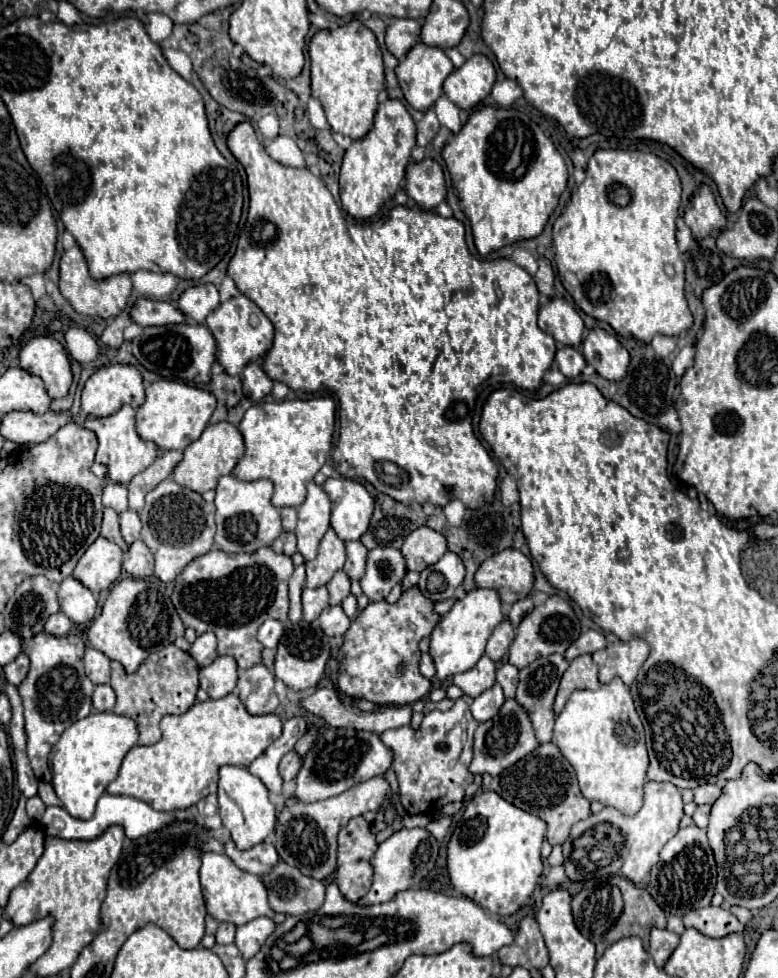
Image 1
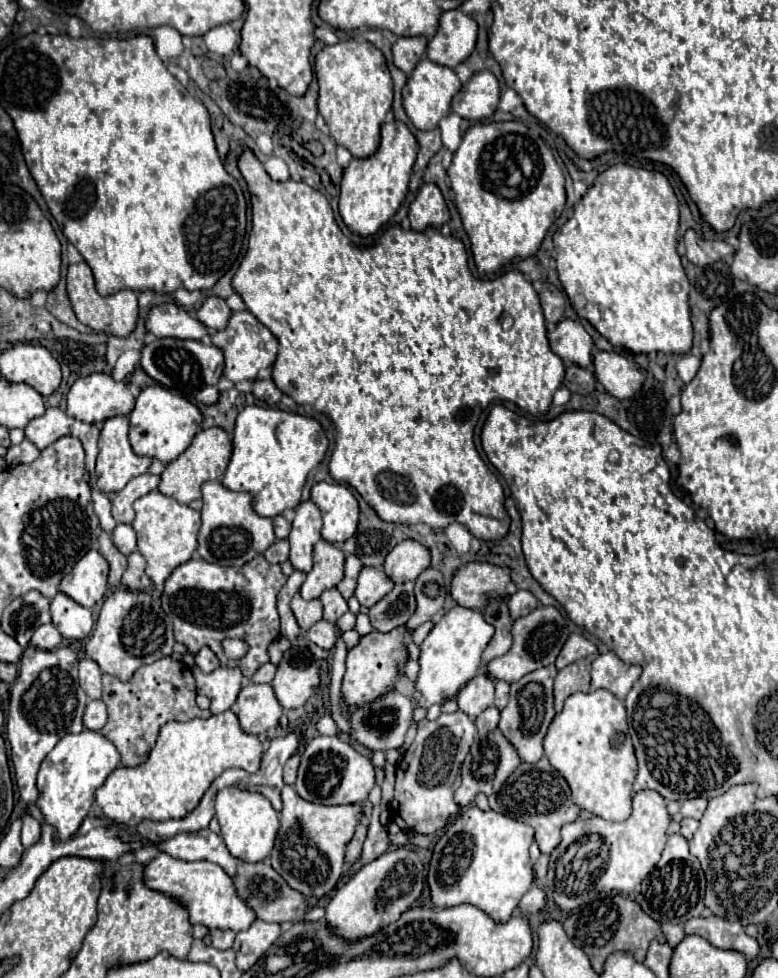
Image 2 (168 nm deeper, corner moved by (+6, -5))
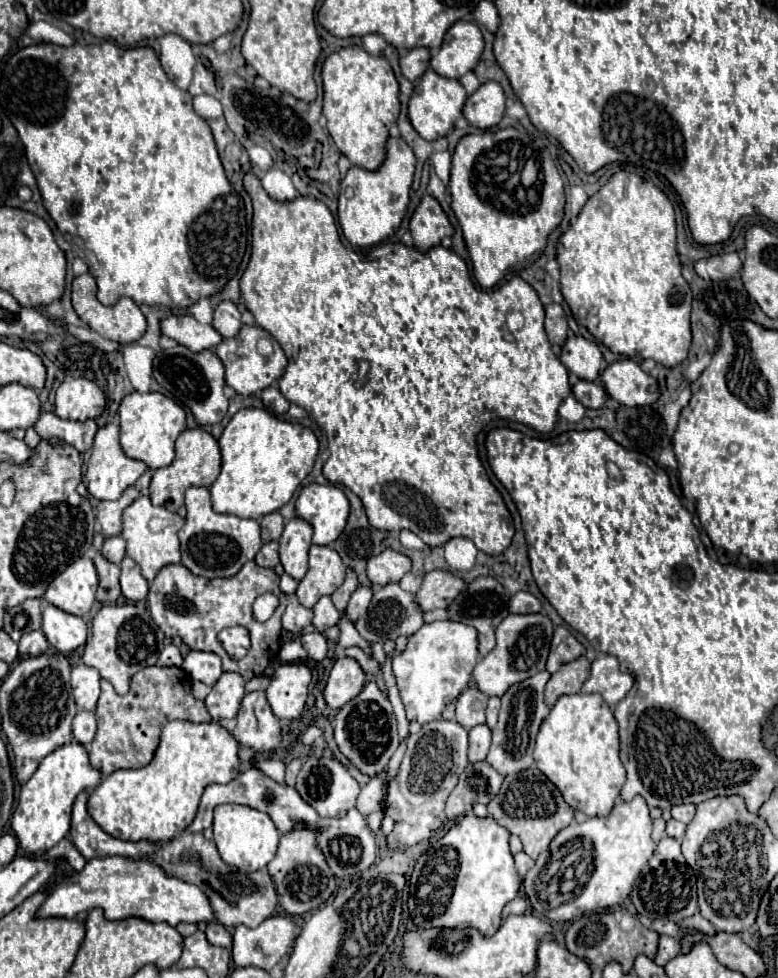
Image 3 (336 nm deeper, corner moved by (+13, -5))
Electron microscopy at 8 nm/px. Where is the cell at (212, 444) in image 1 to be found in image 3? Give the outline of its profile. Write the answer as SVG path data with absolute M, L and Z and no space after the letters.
M195 428L195 430L183 430L183 434L179 434L177 444L175 444L175 460L165 466L155 470L153 478L151 478L151 486L149 486L149 494L151 494L151 502L155 506L163 506L171 512L175 512L177 508L183 506L183 494L187 488L191 486L205 486L209 488L215 478L219 476L221 470L221 450L217 440L205 432L203 428Z

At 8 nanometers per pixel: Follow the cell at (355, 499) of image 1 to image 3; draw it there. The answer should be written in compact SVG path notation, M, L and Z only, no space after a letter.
M309 484L295 502L295 516L313 526L313 544L327 546L339 538L349 516L349 500L339 486Z

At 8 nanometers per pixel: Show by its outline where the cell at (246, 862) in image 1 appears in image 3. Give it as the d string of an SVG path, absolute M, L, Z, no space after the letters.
M83 790L73 804L71 818L71 842L83 854L83 858L101 858L101 856L123 856L123 858L139 858L157 848L157 844L141 840L141 842L125 842L103 832L95 820L87 814L87 798L89 792Z

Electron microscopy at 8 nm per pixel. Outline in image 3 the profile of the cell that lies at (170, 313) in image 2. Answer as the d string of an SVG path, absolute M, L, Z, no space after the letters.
M189 314L165 318L161 322L161 332L177 340L181 346L187 346L191 352L203 352L223 342L223 336L213 326L201 324Z

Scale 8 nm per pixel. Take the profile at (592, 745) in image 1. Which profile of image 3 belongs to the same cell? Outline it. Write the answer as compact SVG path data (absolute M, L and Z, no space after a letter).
M565 694L539 728L533 760L559 786L565 802L587 816L607 816L625 782L619 760L619 734L611 708L599 694Z

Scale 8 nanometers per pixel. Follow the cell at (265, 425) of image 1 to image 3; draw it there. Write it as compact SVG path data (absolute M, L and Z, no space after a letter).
M243 408L225 426L219 448L223 466L209 488L213 510L257 520L291 500L293 492L313 470L319 442L315 434L301 424L279 420L267 410Z

